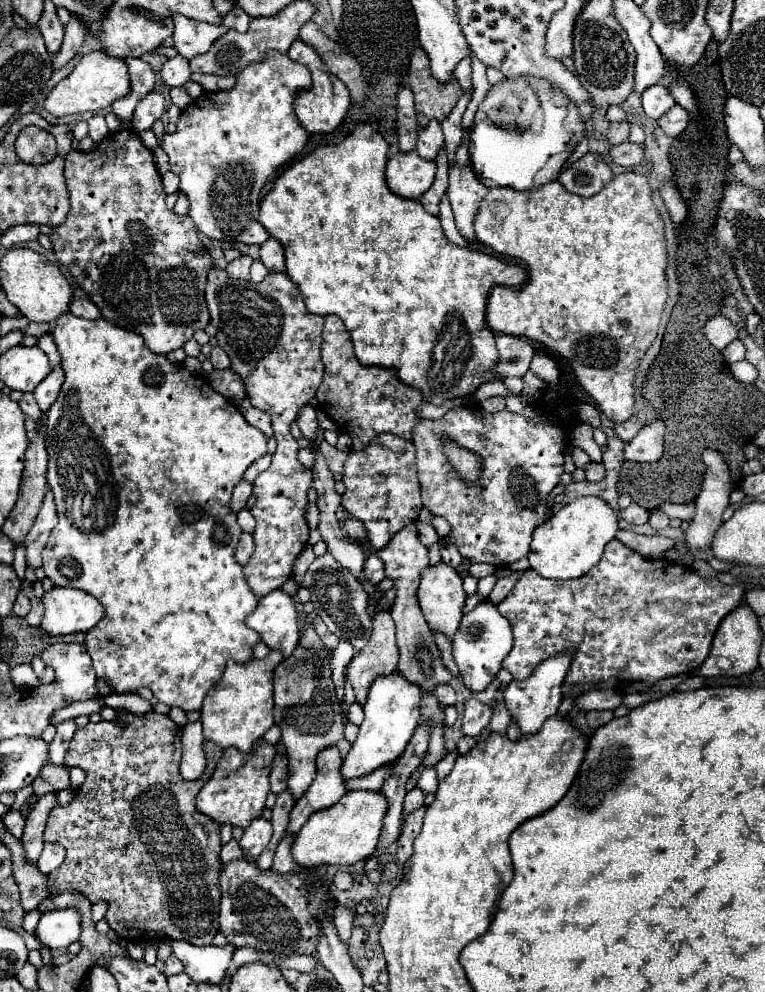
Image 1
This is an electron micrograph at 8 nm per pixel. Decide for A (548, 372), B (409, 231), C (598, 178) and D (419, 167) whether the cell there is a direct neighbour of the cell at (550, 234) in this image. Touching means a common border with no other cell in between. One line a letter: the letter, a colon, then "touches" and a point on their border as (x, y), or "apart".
A: touches (551, 354)
B: touches (504, 286)
C: touches (579, 194)
D: apart

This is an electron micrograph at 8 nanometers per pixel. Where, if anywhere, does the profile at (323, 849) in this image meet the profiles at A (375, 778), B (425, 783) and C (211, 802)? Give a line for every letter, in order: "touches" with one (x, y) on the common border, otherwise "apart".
A: touches (365, 789)
B: apart
C: apart

